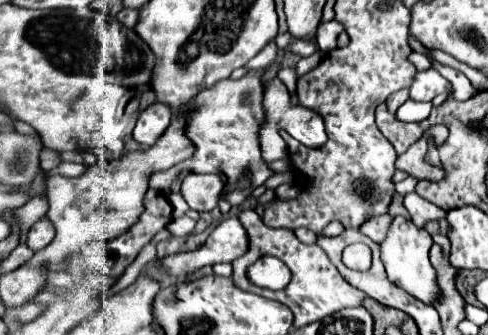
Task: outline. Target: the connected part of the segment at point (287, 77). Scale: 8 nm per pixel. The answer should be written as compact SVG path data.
M281 68L279 74L277 74L285 84L289 84L289 94L291 94L291 102L297 104L297 98L295 98L295 82L297 82L297 74L295 74L295 68Z

